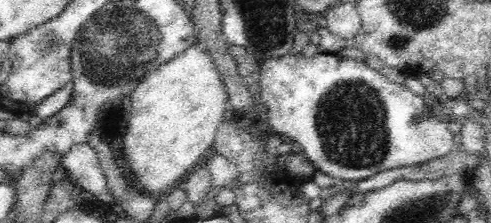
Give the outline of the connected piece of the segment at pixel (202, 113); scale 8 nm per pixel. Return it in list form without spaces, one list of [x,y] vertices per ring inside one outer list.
[[[197,45],[164,62],[157,72],[143,80],[131,95],[131,119],[123,137],[123,150],[129,166],[131,182],[141,182],[149,192],[161,192],[169,186],[176,188],[189,172],[191,166],[202,160],[207,148],[212,148],[217,126],[224,120],[223,114],[229,107],[228,93],[209,53]]]

